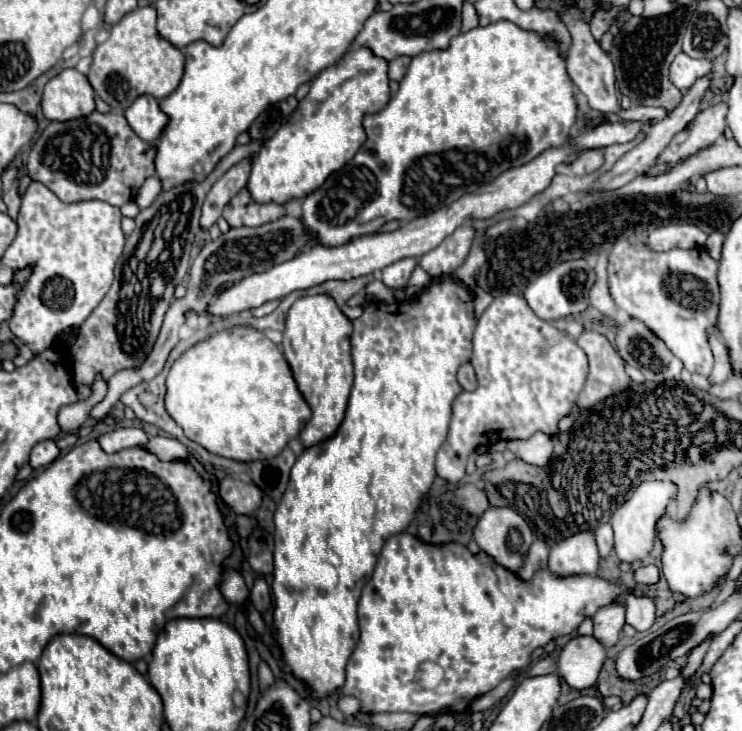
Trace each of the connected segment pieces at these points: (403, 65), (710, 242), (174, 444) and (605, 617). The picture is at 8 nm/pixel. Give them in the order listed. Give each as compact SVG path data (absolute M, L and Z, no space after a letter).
M397 57L395 61L389 61L389 79L401 81L403 79L403 73L407 71L409 61L411 61L409 57Z
M711 233L711 235L707 237L707 241L705 241L705 249L707 249L707 253L709 253L715 261L719 261L719 257L721 257L723 241L725 241L725 235L723 235L723 233Z
M151 437L145 449L157 455L161 461L189 461L187 447L171 437Z
M607 605L599 609L599 613L595 613L593 617L593 637L603 647L611 649L617 643L623 625L625 625L623 605Z

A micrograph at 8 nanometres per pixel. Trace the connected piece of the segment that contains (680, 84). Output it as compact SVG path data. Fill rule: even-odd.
M679 53L675 57L675 61L671 63L671 83L681 89L681 91L687 91L699 77L707 75L711 71L711 61L703 61L703 59L693 59L685 53Z

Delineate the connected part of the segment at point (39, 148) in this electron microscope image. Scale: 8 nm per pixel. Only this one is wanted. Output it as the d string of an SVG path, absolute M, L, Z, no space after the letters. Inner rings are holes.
M95 111L95 113L75 119L75 121L49 123L29 153L27 173L33 181L39 181L47 189L51 189L63 203L99 199L109 205L121 207L127 201L135 199L143 181L155 173L153 157L155 157L155 147L145 143L143 139L139 139L123 115L119 115L119 113L103 115L103 113Z

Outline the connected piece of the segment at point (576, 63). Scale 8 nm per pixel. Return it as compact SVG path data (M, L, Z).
M559 13L561 19L565 21L571 37L573 37L573 45L571 45L571 51L569 51L569 57L567 57L567 73L571 77L571 81L579 87L579 91L587 97L587 103L591 109L595 111L601 111L601 113L615 113L619 115L621 119L625 121L659 121L667 115L665 109L659 109L659 107L631 107L631 109L623 109L621 103L617 101L617 89L615 89L615 69L613 69L613 63L609 59L607 53L603 53L603 49L599 47L599 43L591 37L591 31L589 31L589 25L579 19L579 17L571 17L569 13Z

